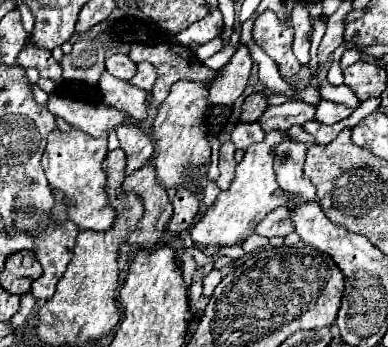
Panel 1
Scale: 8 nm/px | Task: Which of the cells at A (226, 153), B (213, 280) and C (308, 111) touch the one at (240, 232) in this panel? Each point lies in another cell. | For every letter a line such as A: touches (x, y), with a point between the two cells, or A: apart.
A: touches (233, 179)
B: apart
C: touches (275, 130)

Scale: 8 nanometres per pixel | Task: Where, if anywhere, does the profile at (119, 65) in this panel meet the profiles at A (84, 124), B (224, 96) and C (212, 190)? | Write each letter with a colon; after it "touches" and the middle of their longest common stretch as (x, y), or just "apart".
A: apart
B: apart
C: apart

